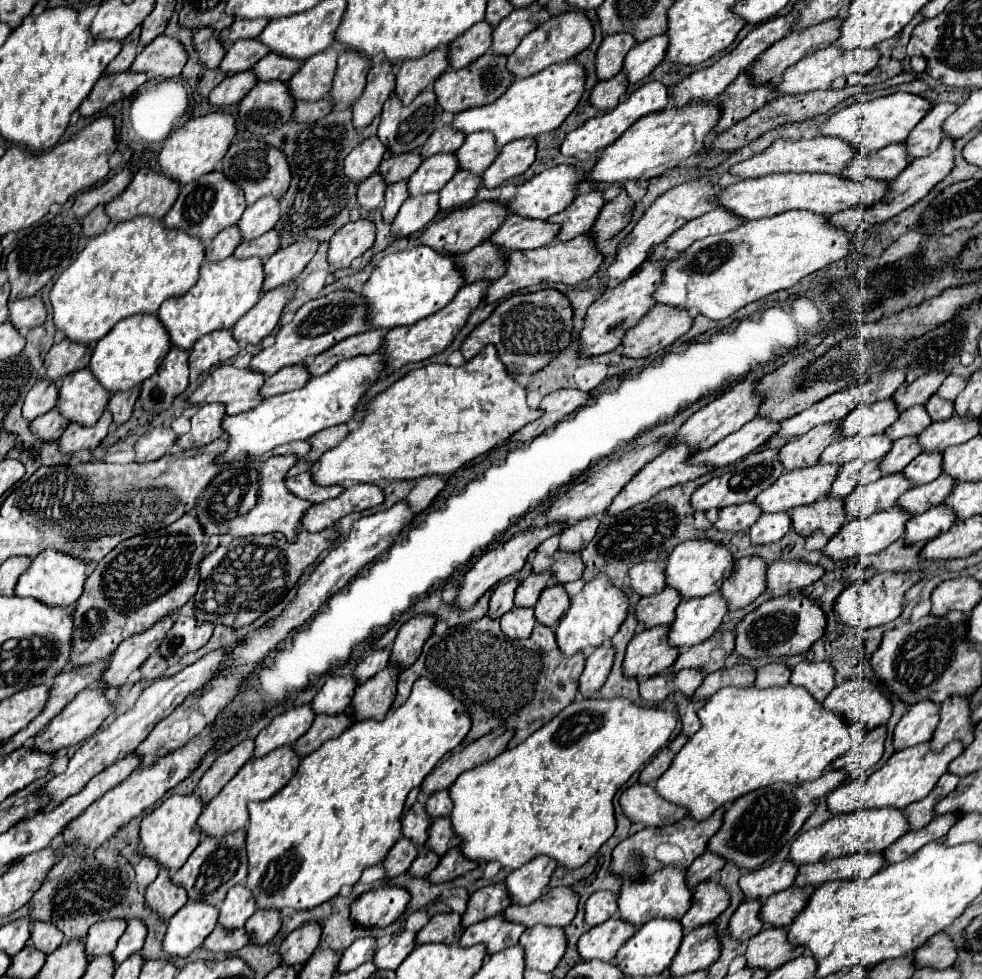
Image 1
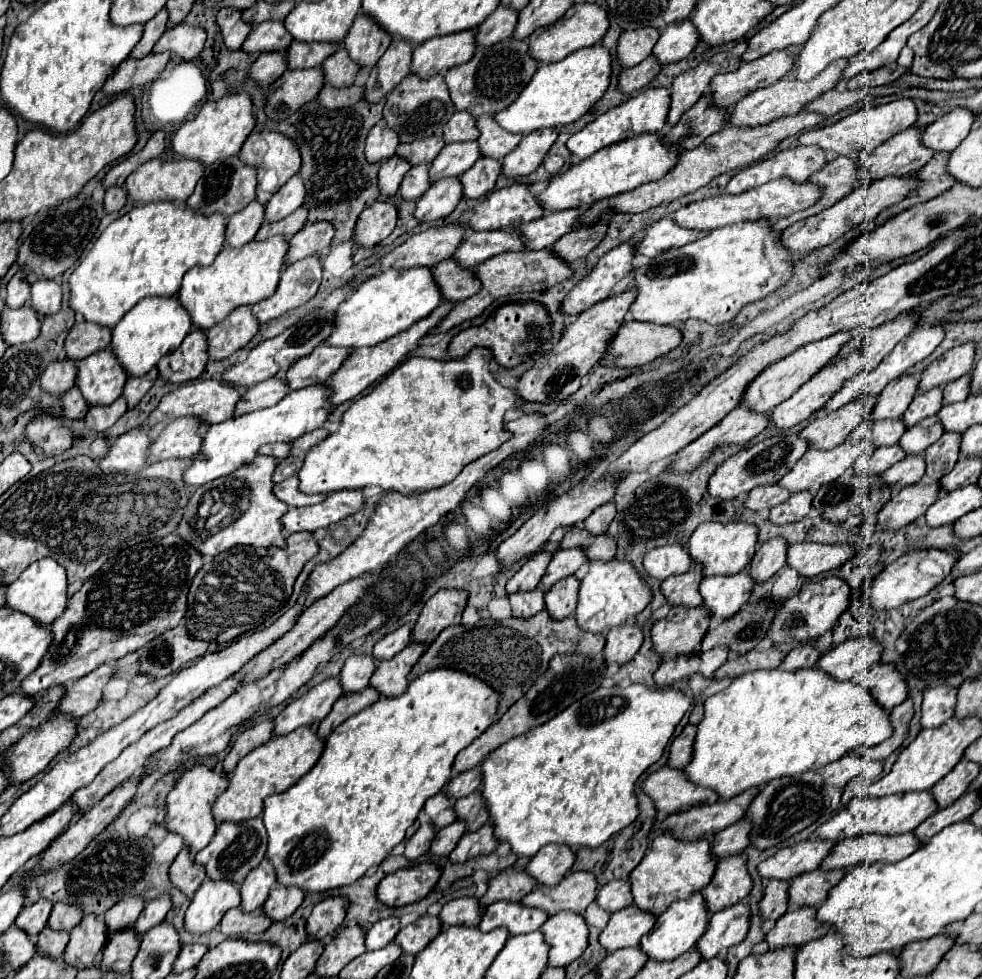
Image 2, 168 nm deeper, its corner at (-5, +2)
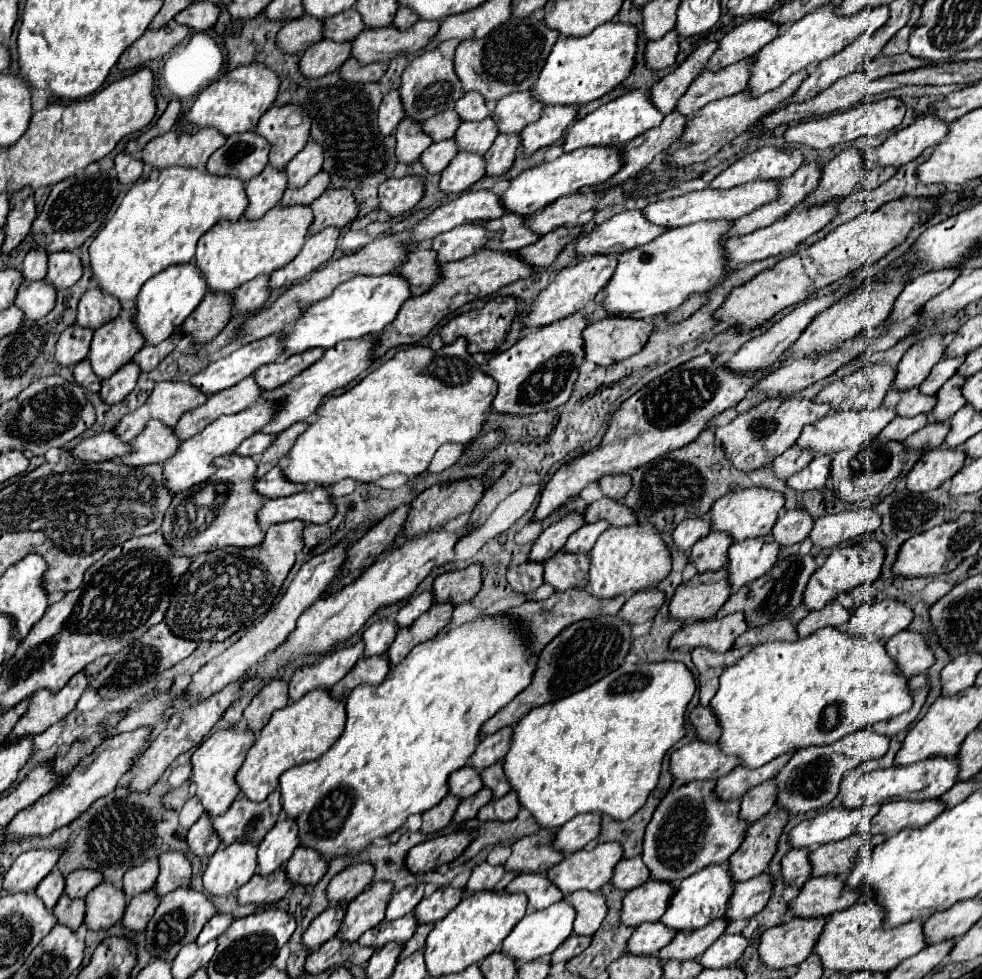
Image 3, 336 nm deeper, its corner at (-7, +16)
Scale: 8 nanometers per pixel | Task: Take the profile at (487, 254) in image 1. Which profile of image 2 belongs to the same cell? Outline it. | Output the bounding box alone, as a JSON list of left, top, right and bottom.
[432,260,480,302]

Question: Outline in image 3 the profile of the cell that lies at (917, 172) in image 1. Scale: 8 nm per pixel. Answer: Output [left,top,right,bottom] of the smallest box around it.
[724,200,838,270]

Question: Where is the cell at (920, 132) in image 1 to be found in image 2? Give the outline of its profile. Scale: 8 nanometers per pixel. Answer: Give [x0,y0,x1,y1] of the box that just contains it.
[858,128,934,186]

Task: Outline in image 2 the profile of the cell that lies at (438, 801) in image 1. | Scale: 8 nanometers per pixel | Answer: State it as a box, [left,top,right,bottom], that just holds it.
[444,766,480,800]

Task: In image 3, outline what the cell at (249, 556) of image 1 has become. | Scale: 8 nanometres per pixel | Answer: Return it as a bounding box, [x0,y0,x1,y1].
[164,520,304,640]

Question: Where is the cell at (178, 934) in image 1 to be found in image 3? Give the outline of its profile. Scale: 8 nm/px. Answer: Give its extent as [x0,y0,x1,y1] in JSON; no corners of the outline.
[204,844,258,896]

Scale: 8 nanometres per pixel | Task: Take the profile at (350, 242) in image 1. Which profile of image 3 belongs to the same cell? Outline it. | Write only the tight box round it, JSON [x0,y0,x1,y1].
[378,176,424,216]

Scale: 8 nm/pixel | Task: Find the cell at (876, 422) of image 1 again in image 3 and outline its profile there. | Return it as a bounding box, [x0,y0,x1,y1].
[892,334,944,392]

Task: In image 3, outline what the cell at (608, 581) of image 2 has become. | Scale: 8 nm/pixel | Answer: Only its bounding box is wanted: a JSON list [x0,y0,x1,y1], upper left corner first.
[586,524,670,600]

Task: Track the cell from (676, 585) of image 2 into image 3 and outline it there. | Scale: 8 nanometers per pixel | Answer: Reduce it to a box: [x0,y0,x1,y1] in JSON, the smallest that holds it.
[688,532,730,574]

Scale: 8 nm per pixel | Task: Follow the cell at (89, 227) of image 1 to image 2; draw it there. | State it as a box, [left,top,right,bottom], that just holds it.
[104,186,126,212]

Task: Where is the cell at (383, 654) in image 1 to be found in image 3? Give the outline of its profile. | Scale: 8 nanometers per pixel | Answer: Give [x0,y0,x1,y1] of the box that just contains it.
[394,592,434,630]

